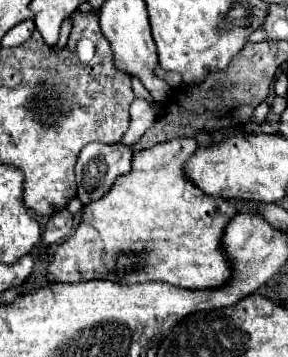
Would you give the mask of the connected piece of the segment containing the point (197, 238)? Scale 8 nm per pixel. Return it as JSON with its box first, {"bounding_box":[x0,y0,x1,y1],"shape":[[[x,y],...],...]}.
{"bounding_box":[47,137,237,289],"shape":[[[177,137],[137,151],[131,171],[121,175],[103,199],[83,207],[75,235],[55,251],[55,259],[47,269],[49,281],[109,279],[121,285],[163,281],[181,289],[227,285],[233,277],[233,265],[223,249],[223,233],[237,207],[229,205],[229,199],[205,195],[185,175],[183,167],[197,149],[195,139]]]}

